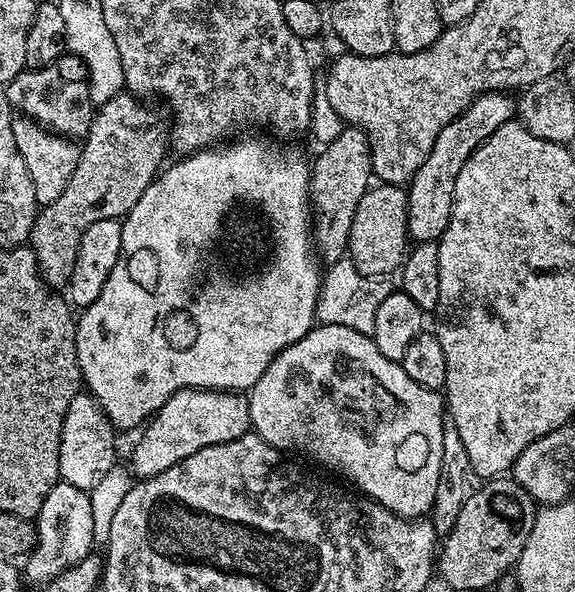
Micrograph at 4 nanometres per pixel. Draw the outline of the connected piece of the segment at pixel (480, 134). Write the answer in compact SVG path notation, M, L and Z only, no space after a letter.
M508 91L484 92L482 96L475 98L475 102L471 102L471 106L467 106L467 110L463 110L463 114L459 114L451 122L447 122L443 130L439 130L439 138L435 138L431 154L427 154L423 166L419 166L407 185L407 230L410 241L440 240L451 218L455 178L459 170L463 170L463 162L467 162L474 150L484 140L491 138L491 134L495 134L499 126L510 123L516 112L516 99Z

